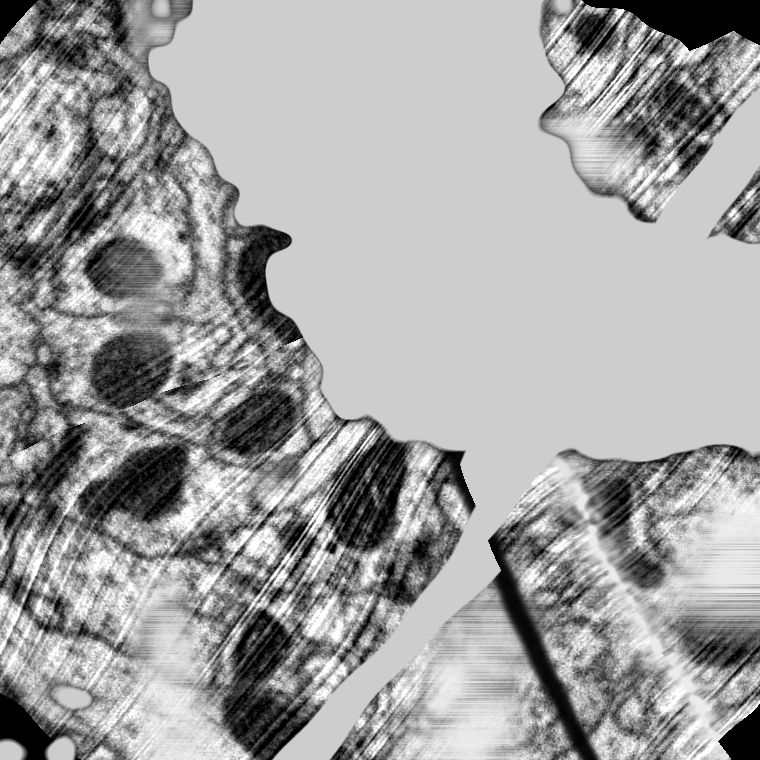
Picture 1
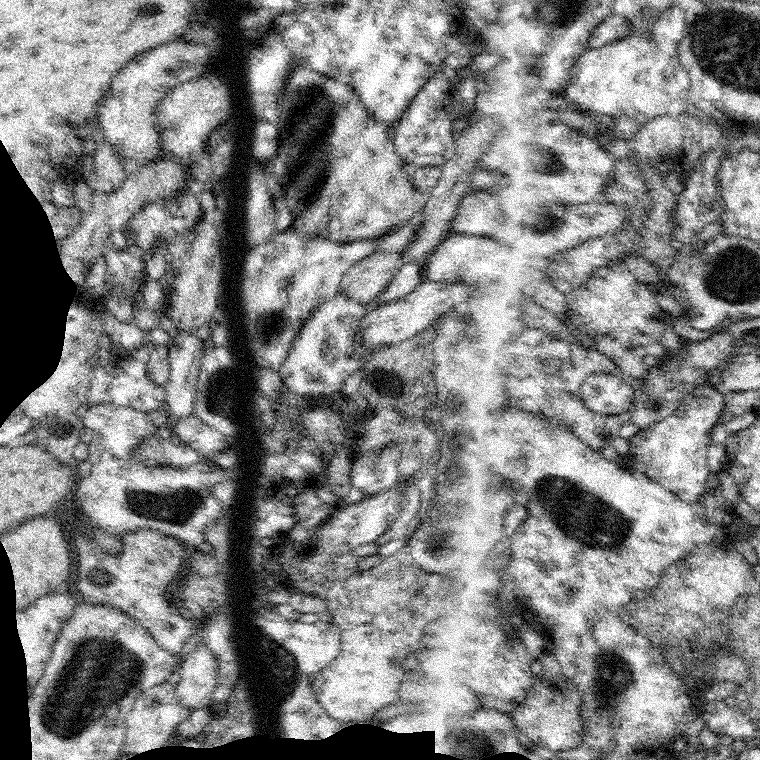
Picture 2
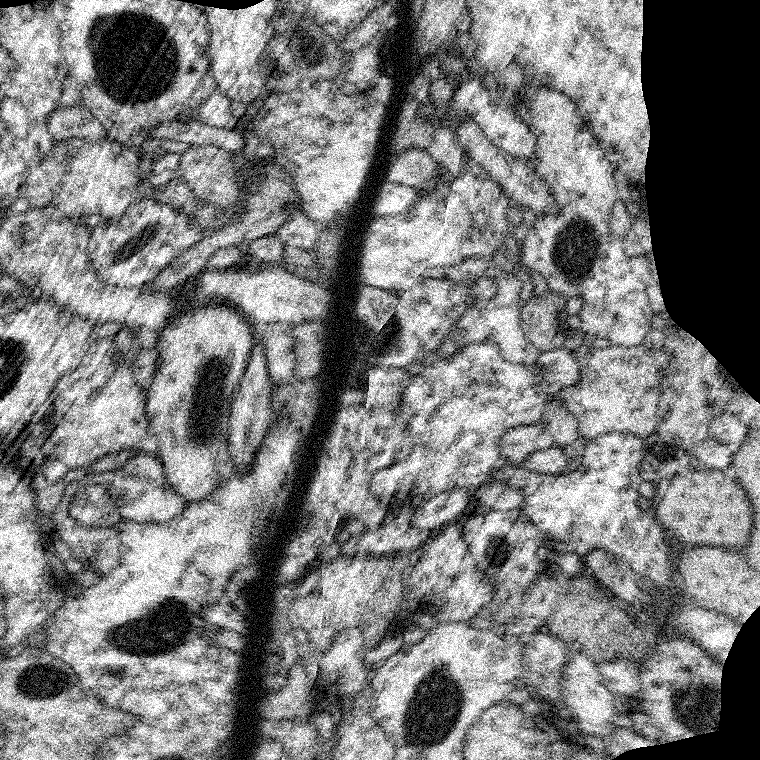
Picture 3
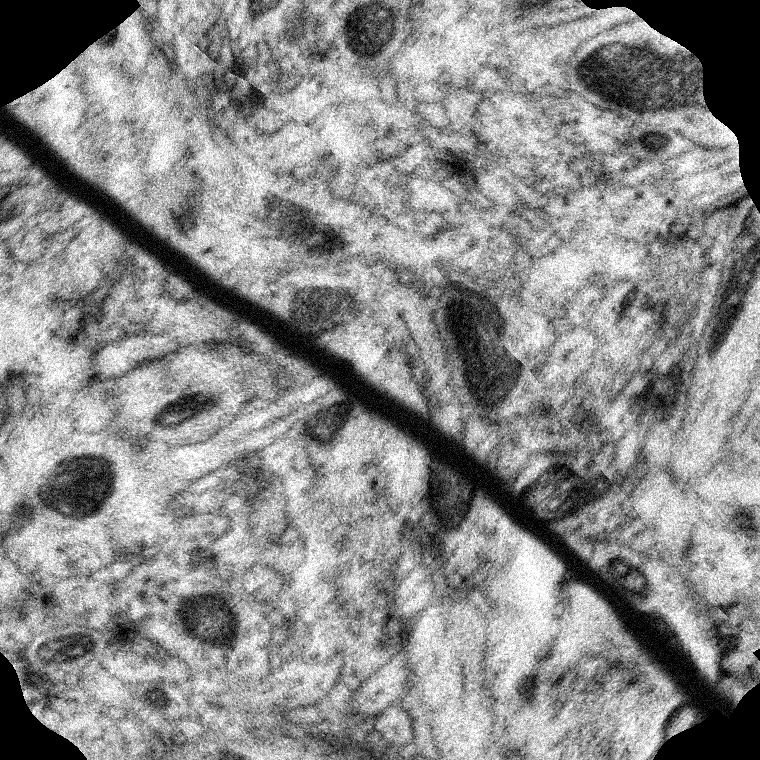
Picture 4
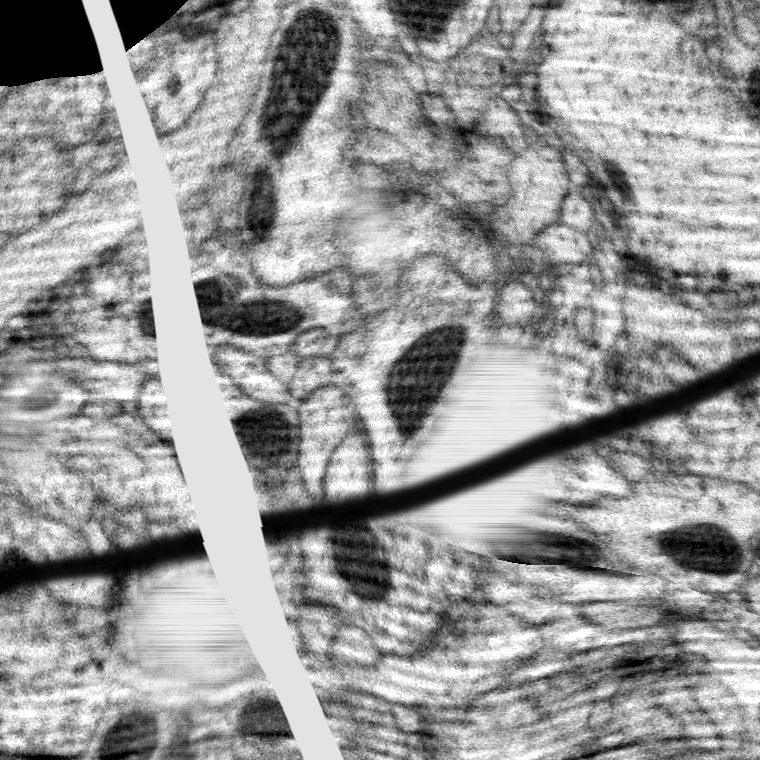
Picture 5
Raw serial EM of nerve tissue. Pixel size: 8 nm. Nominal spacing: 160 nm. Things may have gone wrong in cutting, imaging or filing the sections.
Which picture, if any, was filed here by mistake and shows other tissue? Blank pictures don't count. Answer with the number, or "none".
none

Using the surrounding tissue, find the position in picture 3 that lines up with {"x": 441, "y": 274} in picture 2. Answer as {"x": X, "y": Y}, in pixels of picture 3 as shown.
{"x": 251, "y": 360}

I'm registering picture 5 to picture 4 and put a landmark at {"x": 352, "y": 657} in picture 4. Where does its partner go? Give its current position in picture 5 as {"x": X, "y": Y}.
{"x": 583, "y": 291}

